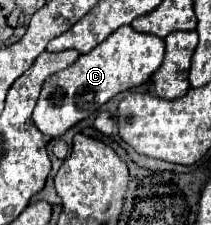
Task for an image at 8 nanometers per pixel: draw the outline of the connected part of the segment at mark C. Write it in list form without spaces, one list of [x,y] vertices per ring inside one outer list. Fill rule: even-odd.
[[[124,25],[88,55],[80,55],[74,65],[54,73],[44,81],[32,119],[36,127],[50,139],[62,137],[70,127],[96,113],[114,95],[146,83],[150,75],[162,65],[162,59],[164,39],[138,33],[130,25]]]

